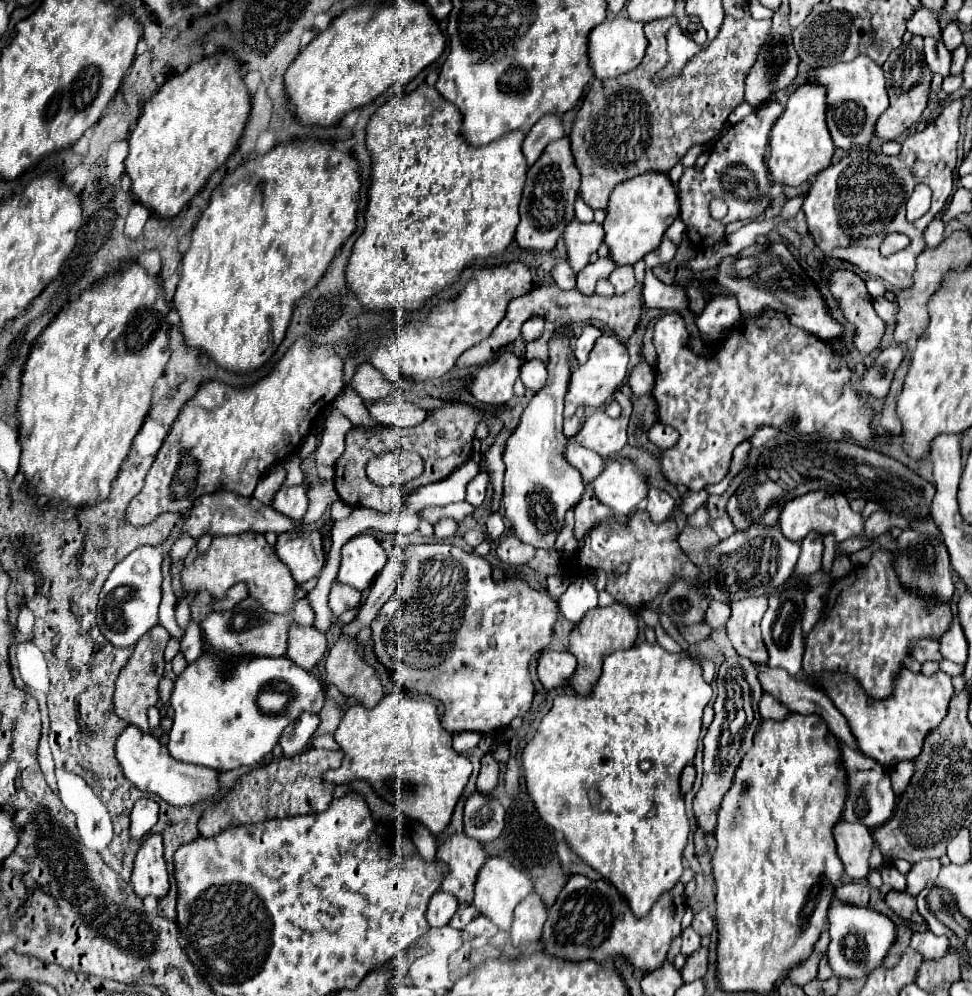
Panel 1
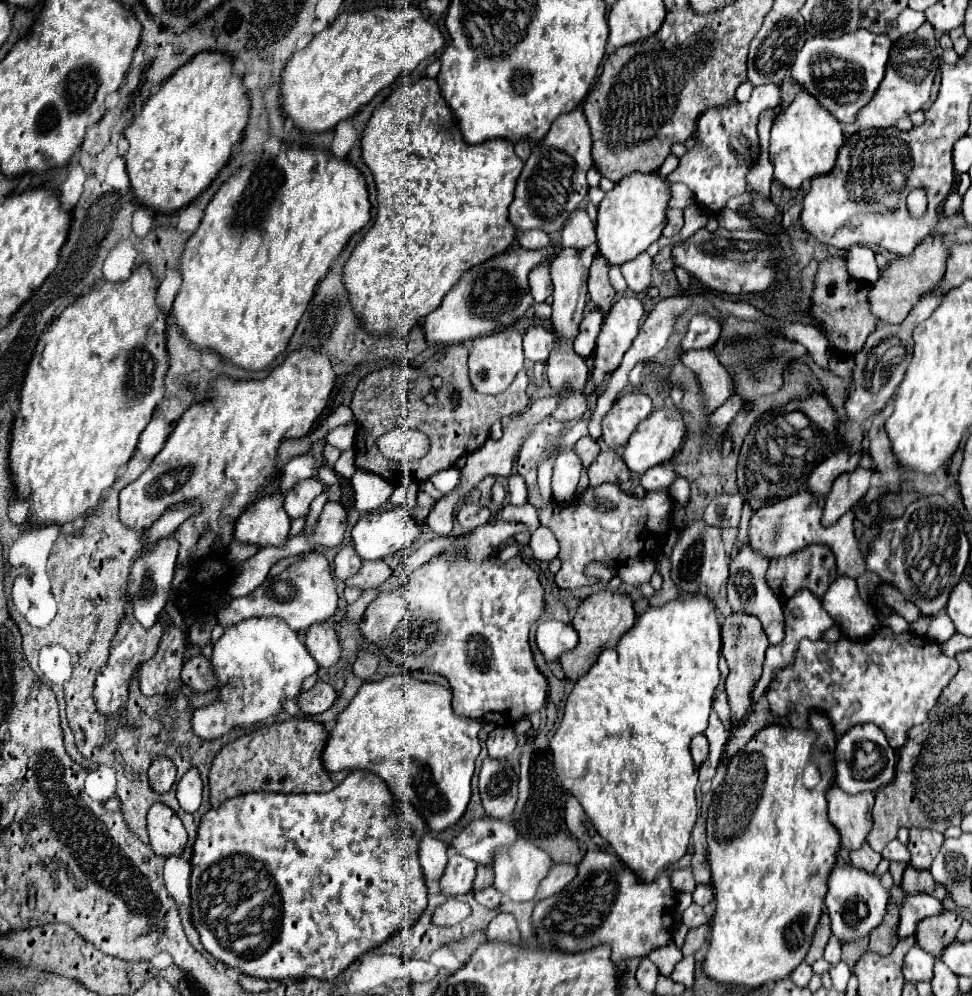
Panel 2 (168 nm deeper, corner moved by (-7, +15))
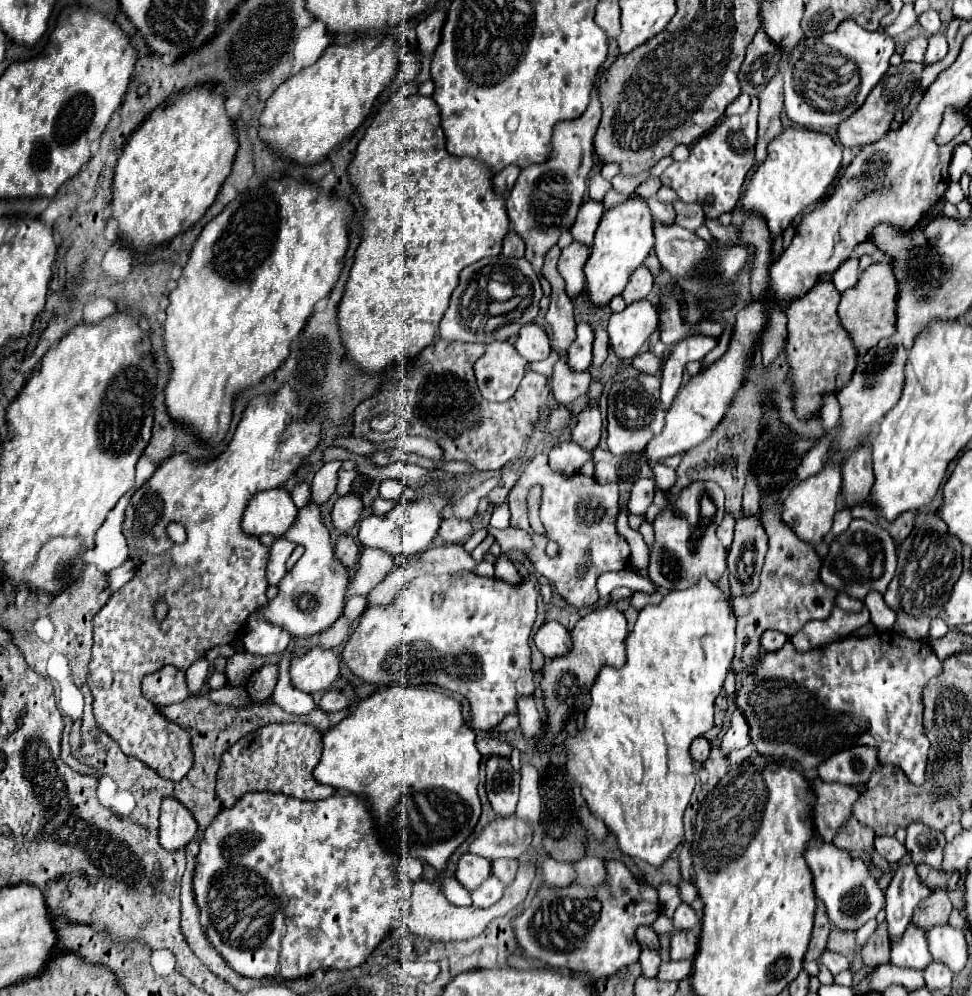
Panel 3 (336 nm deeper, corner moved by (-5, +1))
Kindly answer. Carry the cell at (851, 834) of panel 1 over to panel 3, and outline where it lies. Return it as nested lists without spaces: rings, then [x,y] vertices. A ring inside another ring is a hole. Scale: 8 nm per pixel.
[[[816,778],[814,794],[816,794],[816,806],[814,806],[816,832],[824,842],[834,842],[840,826],[844,826],[852,818],[852,808],[856,804],[856,800],[860,798],[860,790],[852,790],[852,786],[832,786],[832,784],[820,782],[820,778]]]

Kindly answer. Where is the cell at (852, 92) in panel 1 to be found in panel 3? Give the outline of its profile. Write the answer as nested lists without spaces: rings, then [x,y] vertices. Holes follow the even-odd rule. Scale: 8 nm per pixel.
[[[852,20],[842,22],[836,32],[822,34],[818,40],[806,38],[790,52],[788,64],[784,68],[784,98],[786,98],[784,108],[786,108],[788,118],[800,126],[808,126],[812,130],[838,128],[840,122],[848,120],[864,104],[870,90],[880,82],[880,78],[888,70],[892,54],[894,54],[894,40],[888,34],[862,30]]]

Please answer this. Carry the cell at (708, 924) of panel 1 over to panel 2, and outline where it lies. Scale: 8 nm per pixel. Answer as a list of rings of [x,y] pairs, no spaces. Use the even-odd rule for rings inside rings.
[[[696,886],[696,890],[692,892],[692,900],[700,906],[706,906],[712,898],[714,898],[714,892],[710,886]]]

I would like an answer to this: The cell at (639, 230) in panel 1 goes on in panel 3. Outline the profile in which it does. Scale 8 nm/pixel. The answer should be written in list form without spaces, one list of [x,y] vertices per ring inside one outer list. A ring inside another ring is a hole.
[[[630,196],[624,202],[606,210],[594,236],[588,266],[584,268],[586,290],[590,300],[596,306],[606,306],[612,300],[612,296],[622,294],[632,272],[648,258],[652,250],[654,250],[654,222],[644,198]]]

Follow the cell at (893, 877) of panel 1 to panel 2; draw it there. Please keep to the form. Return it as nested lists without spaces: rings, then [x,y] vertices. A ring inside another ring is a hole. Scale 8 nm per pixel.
[[[892,840],[884,850],[882,850],[882,856],[890,862],[910,862],[910,852],[908,852],[908,846],[902,844],[900,840]]]

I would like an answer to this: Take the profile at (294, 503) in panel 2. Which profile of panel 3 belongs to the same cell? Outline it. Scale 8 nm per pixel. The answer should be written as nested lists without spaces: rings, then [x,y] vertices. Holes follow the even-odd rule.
[[[308,502],[298,510],[296,522],[290,526],[286,540],[304,546],[302,558],[296,562],[292,570],[278,582],[278,594],[268,602],[264,610],[258,612],[258,618],[286,628],[294,638],[308,638],[328,630],[344,608],[344,590],[348,586],[348,572],[334,558],[328,530],[322,524],[320,508],[314,502]]]

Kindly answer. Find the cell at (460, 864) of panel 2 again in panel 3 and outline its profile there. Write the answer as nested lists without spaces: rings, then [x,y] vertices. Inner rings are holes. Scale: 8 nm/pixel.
[[[464,854],[456,868],[456,880],[472,894],[490,876],[490,862],[486,858]]]

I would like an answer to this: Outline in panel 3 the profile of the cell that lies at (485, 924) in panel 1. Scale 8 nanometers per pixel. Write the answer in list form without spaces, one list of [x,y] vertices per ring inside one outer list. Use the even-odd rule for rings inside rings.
[[[490,876],[480,888],[476,888],[472,892],[472,906],[476,906],[476,908],[490,908],[502,898],[502,894],[504,894],[502,882],[498,878]]]

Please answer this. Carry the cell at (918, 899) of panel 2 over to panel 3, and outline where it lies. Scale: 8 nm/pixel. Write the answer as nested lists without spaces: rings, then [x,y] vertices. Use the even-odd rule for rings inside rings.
[[[904,866],[896,872],[894,880],[886,888],[886,924],[892,942],[898,942],[910,920],[914,910],[930,896],[930,890],[916,878],[916,866]]]

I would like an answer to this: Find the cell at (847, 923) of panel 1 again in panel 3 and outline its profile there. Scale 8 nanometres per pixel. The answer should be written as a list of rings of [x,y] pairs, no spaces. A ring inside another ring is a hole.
[[[816,836],[806,848],[806,864],[814,876],[816,900],[826,906],[828,918],[836,930],[856,932],[868,920],[876,918],[878,910],[884,906],[884,890],[880,890],[876,878],[868,874],[868,864],[862,858],[852,858],[848,852]]]

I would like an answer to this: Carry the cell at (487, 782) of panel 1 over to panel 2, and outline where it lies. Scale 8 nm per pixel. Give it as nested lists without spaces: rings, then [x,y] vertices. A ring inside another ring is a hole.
[[[496,726],[486,740],[488,756],[504,760],[516,748],[516,732],[510,726]]]

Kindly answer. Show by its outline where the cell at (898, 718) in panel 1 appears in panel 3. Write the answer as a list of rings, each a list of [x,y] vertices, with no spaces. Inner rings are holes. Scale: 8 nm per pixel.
[[[876,632],[876,634],[866,636],[866,638],[844,638],[844,640],[836,640],[836,642],[828,644],[828,646],[824,646],[820,650],[810,650],[808,654],[796,654],[792,650],[792,644],[786,642],[786,646],[782,646],[782,650],[766,652],[766,656],[756,664],[756,670],[748,670],[748,674],[740,674],[740,686],[738,686],[738,692],[736,692],[736,696],[738,696],[736,704],[738,704],[738,708],[742,708],[744,716],[748,718],[750,738],[752,738],[752,744],[756,746],[758,754],[766,754],[766,756],[772,756],[772,758],[778,758],[778,760],[798,762],[808,780],[814,780],[816,766],[820,762],[824,762],[826,758],[830,758],[832,754],[836,754],[836,752],[840,752],[844,748],[852,748],[852,746],[864,744],[864,746],[876,746],[880,750],[880,764],[900,766],[912,782],[924,782],[924,766],[926,766],[926,760],[928,760],[930,742],[924,736],[924,728],[922,728],[922,716],[924,716],[922,692],[924,692],[926,684],[930,680],[938,678],[940,674],[942,674],[942,662],[938,660],[938,656],[934,654],[932,646],[926,640],[910,640],[910,638],[904,638],[902,634],[896,634],[896,632]]]

